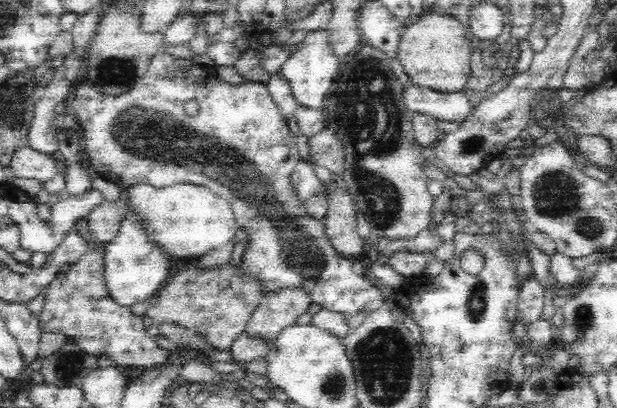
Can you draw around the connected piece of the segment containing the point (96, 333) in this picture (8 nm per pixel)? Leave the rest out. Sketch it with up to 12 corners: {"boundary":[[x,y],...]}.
{"boundary":[[104,245],[45,287],[42,333],[118,366],[172,365],[105,289]]}

